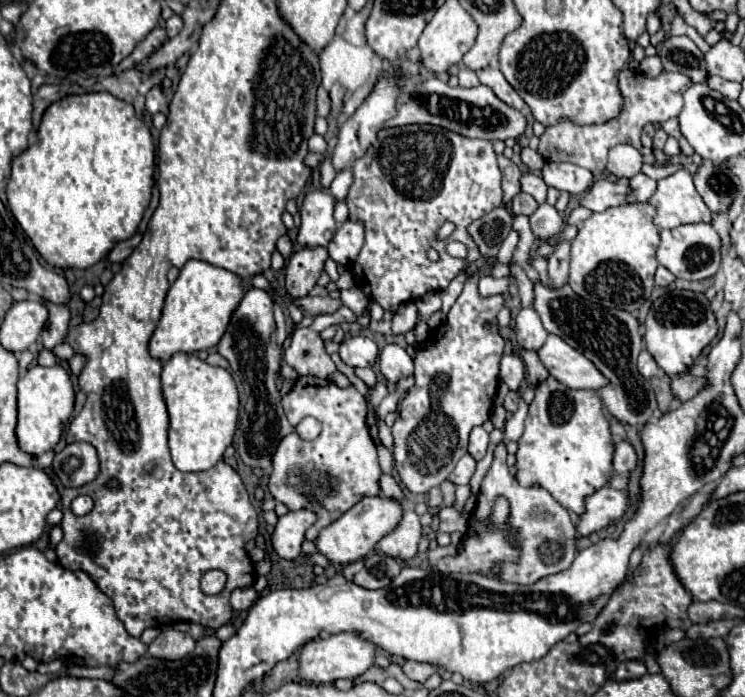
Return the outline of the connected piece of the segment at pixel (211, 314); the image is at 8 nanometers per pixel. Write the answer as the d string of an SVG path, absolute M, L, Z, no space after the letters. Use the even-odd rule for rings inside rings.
M189 260L167 292L161 320L149 340L149 354L161 362L167 362L177 352L191 354L217 346L241 296L243 286L239 276L201 260Z

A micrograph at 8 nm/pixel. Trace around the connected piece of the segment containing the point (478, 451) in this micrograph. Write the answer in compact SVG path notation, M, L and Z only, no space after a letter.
M477 426L471 430L471 438L469 438L469 454L479 462L485 456L485 450L489 446L489 434Z

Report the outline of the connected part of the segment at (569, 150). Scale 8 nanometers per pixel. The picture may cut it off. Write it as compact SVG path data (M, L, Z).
M621 70L619 72L619 90L623 96L623 110L617 118L611 118L609 122L603 124L593 124L593 126L581 126L575 124L569 118L563 118L561 122L547 126L545 132L541 134L541 142L537 152L547 160L547 162L571 162L577 166L583 166L593 172L595 178L599 178L605 172L605 162L607 162L607 152L609 148L617 144L631 144L637 150L641 148L641 132L647 122L667 122L669 118L679 116L683 110L683 92L691 86L691 80L679 72L661 72L657 78L647 78L639 70Z

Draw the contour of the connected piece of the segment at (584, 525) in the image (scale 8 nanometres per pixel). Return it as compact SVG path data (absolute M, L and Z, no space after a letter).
M601 488L585 498L585 512L575 520L575 538L591 536L611 522L619 520L627 508L627 494L623 490Z

